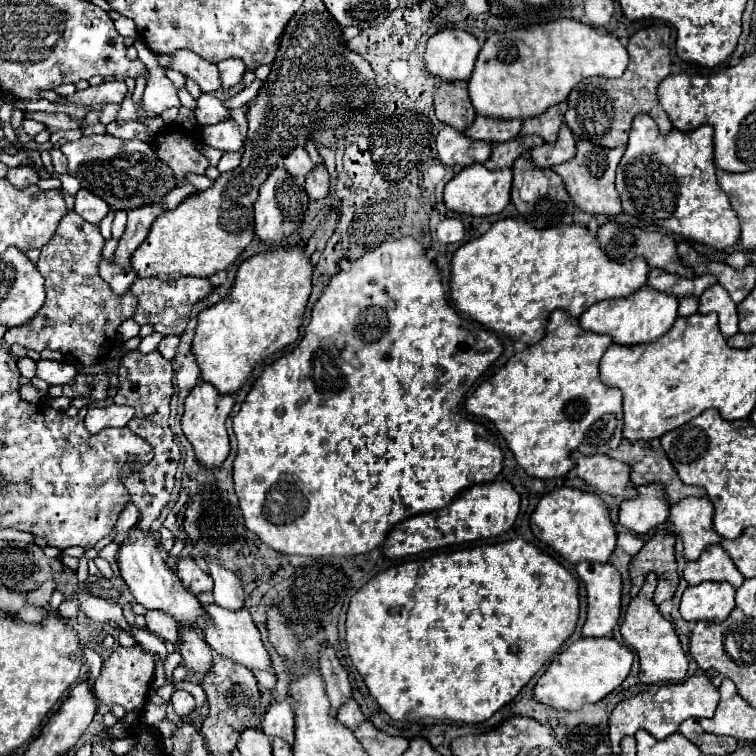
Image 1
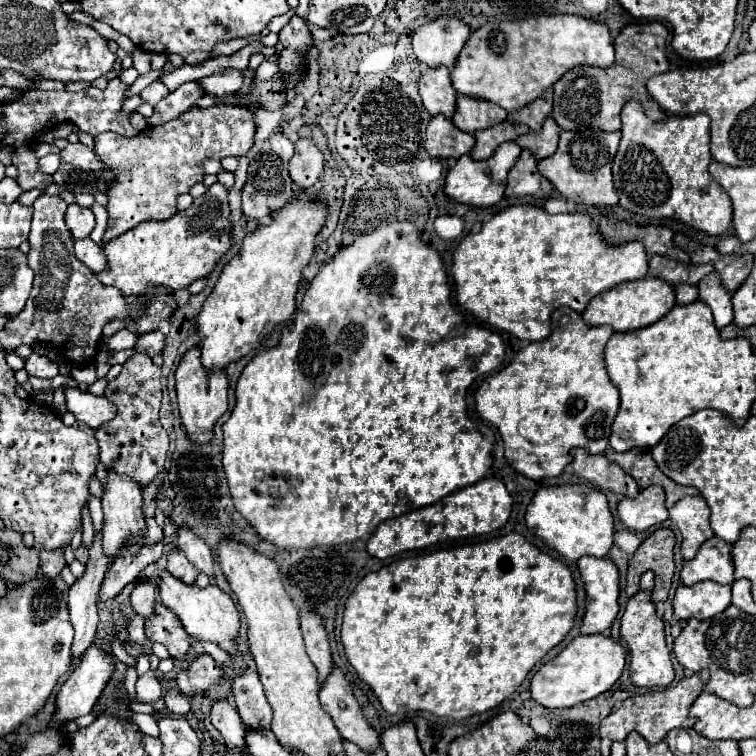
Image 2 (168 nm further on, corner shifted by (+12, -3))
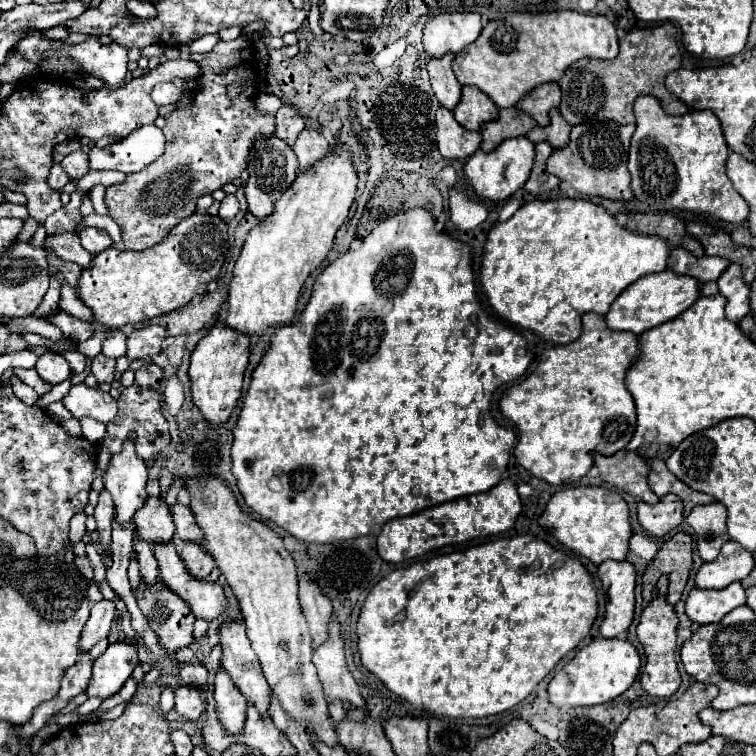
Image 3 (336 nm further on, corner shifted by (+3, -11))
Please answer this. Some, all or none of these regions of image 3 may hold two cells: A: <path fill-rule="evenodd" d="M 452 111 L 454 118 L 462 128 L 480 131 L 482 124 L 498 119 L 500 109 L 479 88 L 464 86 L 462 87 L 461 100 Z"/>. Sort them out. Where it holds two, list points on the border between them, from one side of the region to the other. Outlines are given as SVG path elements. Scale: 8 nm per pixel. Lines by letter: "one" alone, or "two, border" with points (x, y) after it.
A: one

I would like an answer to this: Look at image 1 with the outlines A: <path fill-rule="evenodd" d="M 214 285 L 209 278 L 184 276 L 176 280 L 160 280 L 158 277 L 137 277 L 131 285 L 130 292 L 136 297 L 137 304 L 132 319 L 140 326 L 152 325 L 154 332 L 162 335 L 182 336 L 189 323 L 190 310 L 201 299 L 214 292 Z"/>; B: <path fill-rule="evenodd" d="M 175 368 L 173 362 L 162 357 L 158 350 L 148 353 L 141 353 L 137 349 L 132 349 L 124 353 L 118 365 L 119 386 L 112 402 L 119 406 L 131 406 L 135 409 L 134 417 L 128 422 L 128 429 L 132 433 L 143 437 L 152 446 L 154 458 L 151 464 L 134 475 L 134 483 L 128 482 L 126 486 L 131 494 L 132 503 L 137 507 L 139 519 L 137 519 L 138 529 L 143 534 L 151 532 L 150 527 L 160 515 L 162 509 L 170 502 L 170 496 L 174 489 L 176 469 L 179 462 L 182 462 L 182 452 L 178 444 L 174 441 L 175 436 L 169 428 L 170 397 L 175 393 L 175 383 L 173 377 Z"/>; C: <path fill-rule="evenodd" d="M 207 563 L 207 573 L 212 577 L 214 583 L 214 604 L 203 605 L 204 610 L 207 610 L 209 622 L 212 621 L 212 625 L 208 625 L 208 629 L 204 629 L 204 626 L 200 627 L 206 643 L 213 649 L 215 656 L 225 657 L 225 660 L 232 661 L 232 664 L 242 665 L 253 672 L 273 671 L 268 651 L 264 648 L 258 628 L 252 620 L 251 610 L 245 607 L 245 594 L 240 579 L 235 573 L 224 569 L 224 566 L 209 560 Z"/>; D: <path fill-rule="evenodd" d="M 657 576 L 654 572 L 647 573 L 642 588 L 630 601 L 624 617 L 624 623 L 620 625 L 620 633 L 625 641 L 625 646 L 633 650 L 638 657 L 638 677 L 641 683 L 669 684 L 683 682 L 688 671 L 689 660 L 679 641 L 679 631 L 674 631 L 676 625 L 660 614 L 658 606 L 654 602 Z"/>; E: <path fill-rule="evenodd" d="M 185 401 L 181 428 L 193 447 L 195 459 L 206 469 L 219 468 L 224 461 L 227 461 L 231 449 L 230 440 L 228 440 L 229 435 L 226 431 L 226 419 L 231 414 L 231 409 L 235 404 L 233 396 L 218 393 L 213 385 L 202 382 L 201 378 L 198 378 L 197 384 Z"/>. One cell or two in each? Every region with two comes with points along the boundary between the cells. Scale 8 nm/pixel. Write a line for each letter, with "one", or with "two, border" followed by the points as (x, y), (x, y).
A: one
B: one
C: two, border (214, 604), (232, 611), (244, 607)
D: one
E: one

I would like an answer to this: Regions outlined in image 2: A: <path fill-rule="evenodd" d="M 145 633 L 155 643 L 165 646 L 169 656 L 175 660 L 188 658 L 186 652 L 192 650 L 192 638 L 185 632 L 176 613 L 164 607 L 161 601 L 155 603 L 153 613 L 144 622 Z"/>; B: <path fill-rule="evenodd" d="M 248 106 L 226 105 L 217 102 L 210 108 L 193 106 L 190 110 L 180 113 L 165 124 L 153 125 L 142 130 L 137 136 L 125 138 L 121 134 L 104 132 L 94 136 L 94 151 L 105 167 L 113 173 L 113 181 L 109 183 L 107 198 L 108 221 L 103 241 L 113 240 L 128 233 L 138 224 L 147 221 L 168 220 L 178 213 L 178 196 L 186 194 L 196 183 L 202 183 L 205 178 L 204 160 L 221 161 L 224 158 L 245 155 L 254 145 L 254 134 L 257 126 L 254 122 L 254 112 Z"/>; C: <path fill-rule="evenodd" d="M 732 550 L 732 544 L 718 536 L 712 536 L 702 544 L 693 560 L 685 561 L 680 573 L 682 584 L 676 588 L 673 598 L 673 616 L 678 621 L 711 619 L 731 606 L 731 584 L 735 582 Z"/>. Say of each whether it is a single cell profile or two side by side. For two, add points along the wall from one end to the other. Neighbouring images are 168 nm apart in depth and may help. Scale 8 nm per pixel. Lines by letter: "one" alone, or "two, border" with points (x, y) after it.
A: one
B: one
C: two, border (682, 583), (691, 585), (697, 581), (713, 580), (730, 585)

